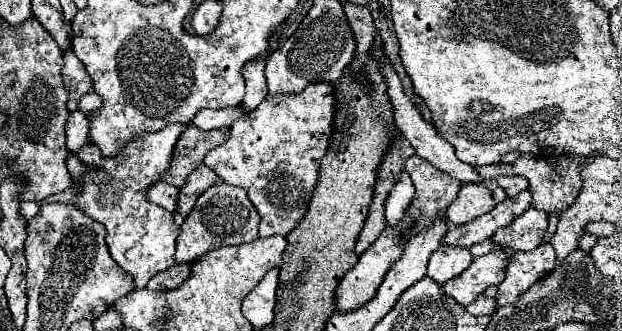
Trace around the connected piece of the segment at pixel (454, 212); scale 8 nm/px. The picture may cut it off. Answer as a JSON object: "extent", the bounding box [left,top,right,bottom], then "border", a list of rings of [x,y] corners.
{"extent":[447,183,495,225],"border":[[[465,183],[459,189],[457,199],[449,205],[447,217],[455,225],[463,225],[473,221],[475,217],[491,211],[495,207],[495,201],[491,197],[491,191],[485,183]]]}

